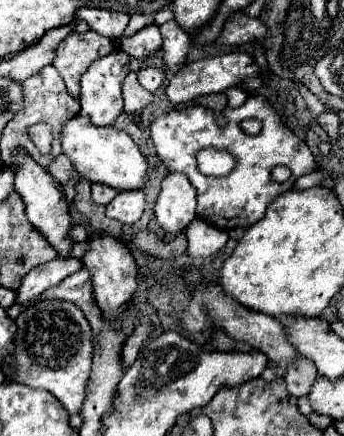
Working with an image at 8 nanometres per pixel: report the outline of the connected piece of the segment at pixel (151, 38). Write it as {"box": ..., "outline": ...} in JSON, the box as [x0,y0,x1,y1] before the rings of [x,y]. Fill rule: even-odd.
{"box":[120,25,162,61],"outline":[[[150,25],[146,29],[138,31],[136,35],[122,39],[120,45],[134,59],[146,61],[152,53],[156,53],[162,47],[162,37],[160,37],[160,31],[158,31],[158,25]]]}

